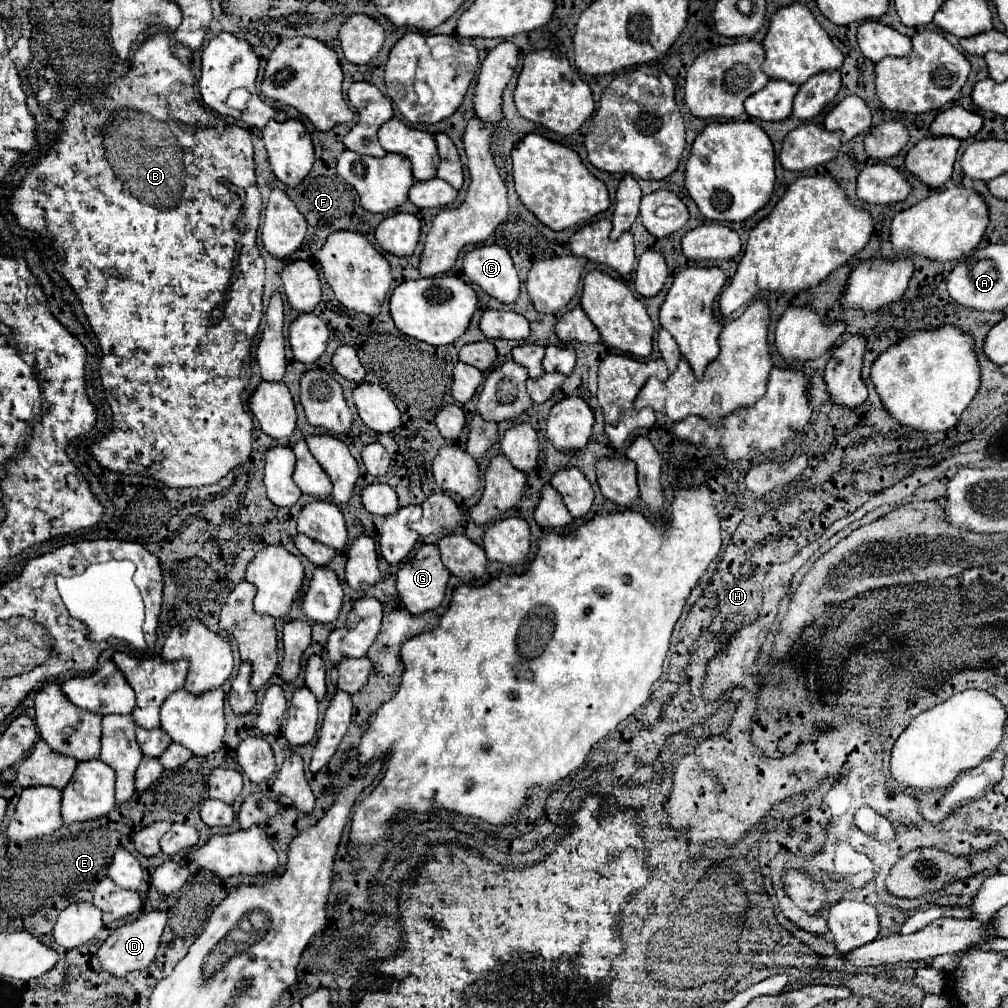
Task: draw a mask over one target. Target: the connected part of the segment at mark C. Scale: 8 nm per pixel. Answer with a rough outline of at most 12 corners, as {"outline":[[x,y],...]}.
{"outline":[[498,245],[464,255],[464,273],[500,303],[516,303],[520,279]]}

